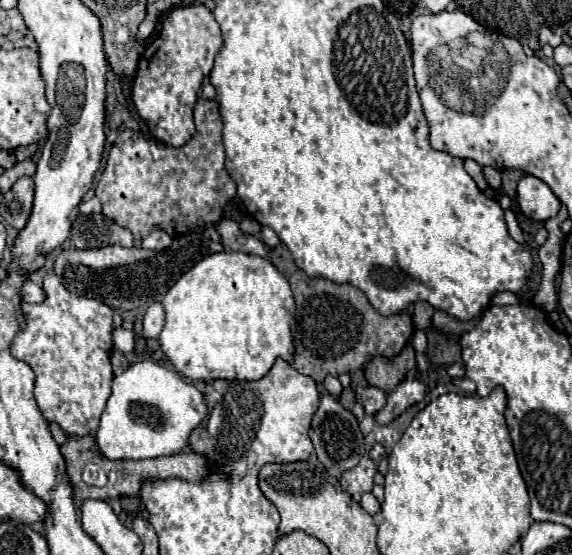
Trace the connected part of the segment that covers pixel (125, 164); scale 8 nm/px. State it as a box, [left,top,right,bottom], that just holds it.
[95,101,237,241]

